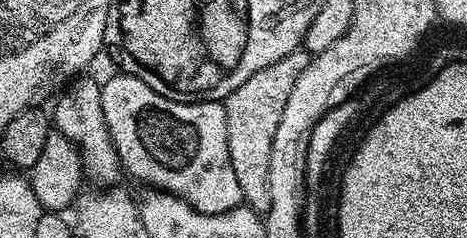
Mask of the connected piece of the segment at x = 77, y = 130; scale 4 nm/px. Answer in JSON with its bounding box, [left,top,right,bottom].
[51,75,121,185]

